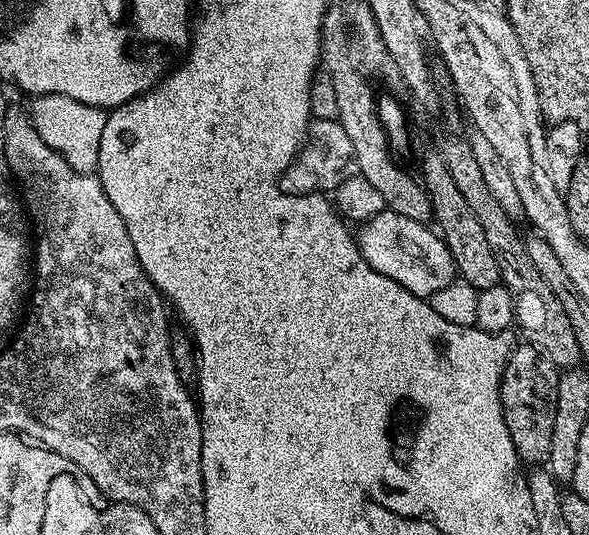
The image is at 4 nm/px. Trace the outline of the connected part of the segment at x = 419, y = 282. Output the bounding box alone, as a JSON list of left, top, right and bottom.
[356,210,456,299]

